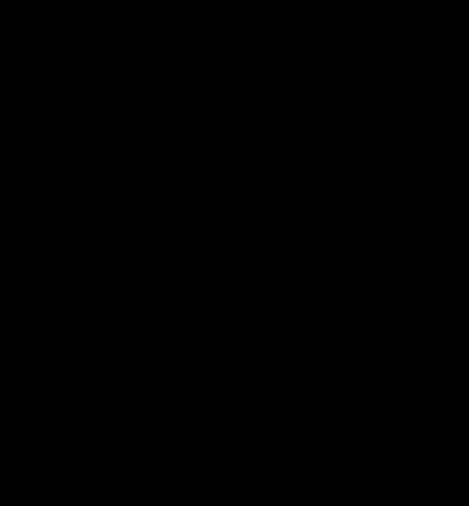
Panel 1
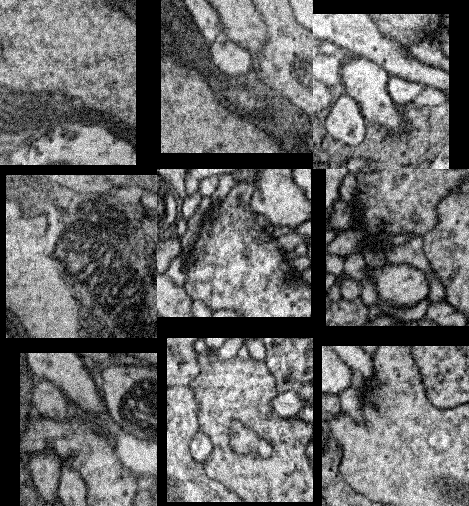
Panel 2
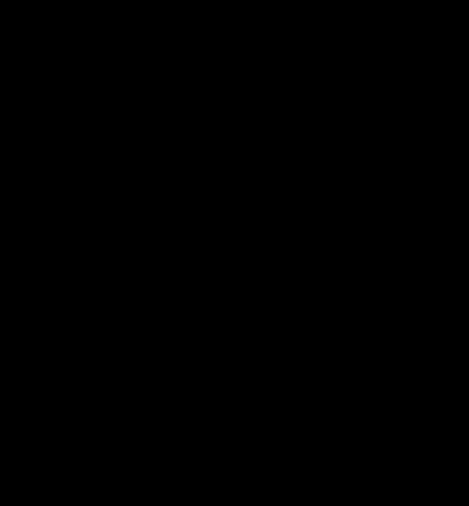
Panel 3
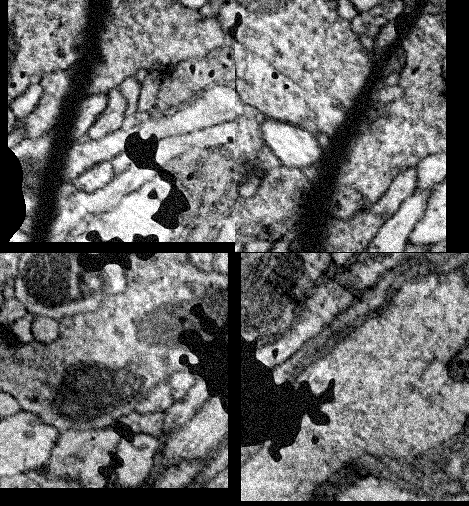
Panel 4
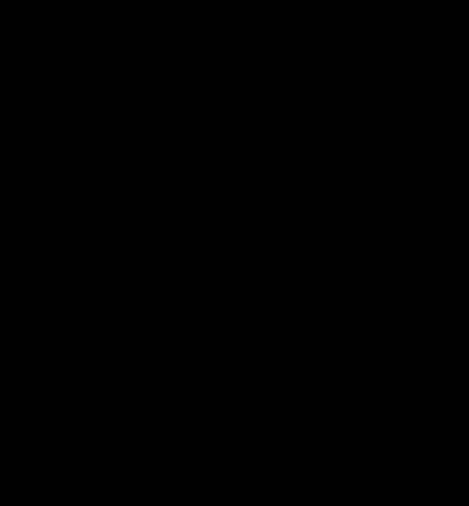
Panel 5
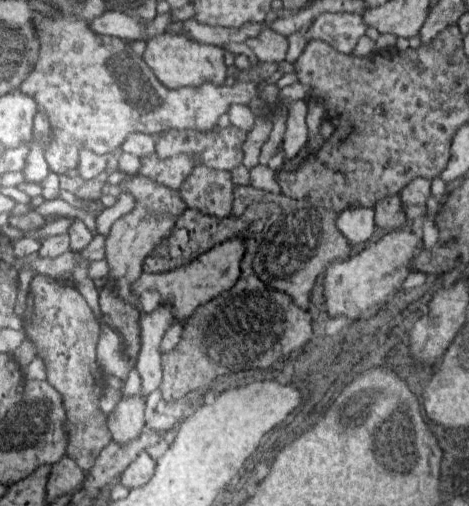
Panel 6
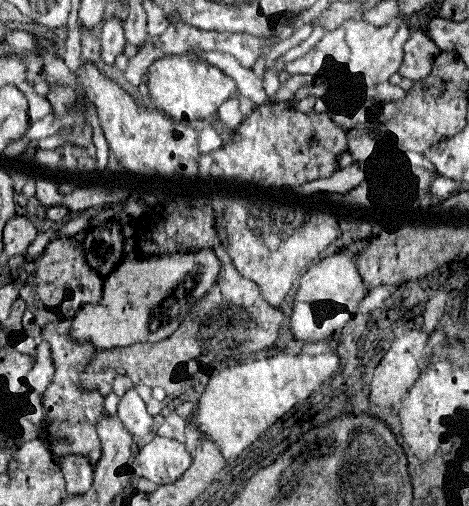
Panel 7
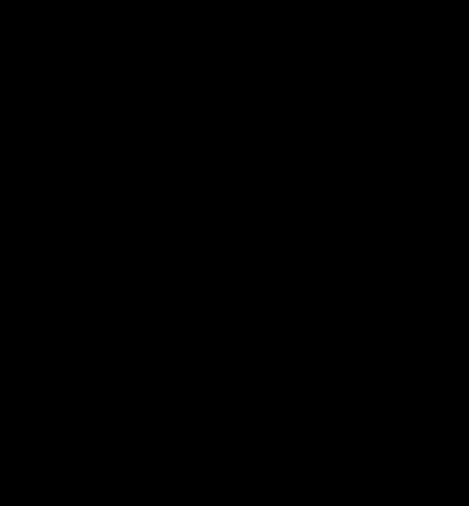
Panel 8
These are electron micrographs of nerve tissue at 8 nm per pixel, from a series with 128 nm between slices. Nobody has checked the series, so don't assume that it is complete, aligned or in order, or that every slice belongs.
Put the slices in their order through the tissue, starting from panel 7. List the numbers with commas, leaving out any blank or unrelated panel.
7, 6, 4, 2

